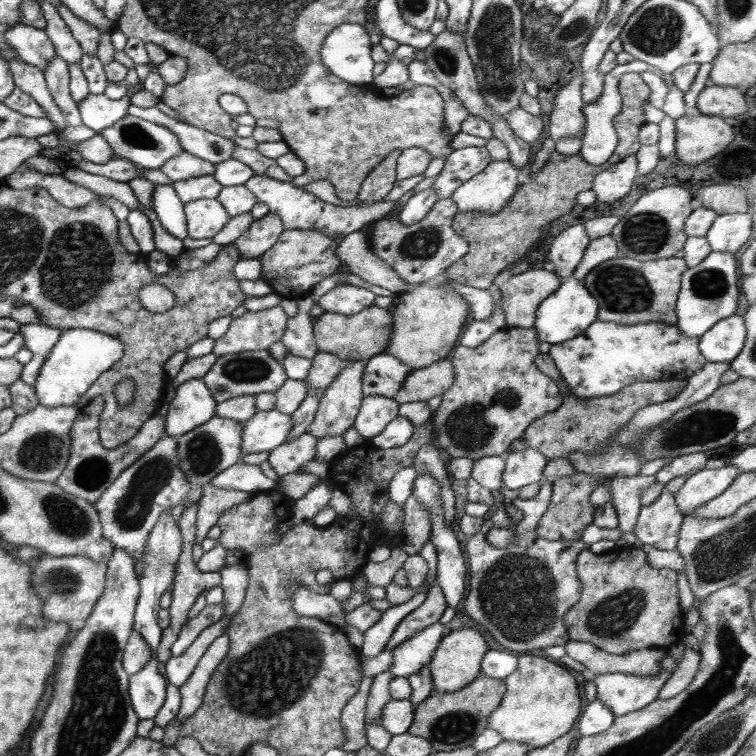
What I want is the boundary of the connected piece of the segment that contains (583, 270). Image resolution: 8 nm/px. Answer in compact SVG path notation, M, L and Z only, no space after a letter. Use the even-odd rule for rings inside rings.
M605 235L591 242L584 251L582 260L574 269L574 278L584 278L594 267L604 261L616 258L618 256L618 247L616 240L611 235Z

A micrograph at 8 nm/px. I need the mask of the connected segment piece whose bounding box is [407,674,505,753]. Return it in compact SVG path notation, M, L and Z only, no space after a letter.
M482 674L460 691L437 691L415 706L415 716L407 732L412 733L412 736L421 736L428 740L432 744L434 753L470 747L474 739L488 727L488 716L499 706L504 691L504 681L487 678Z

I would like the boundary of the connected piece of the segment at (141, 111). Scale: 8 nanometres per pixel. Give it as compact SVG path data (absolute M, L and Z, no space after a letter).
M130 104L128 114L164 125L168 130L178 135L178 139L180 139L186 152L214 165L232 159L232 154L236 150L233 139L208 132L184 121L178 121L178 119L162 113L157 106L140 107Z

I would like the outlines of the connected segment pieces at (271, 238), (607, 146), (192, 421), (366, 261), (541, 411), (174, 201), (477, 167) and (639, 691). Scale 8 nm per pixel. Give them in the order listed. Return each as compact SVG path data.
M269 212L260 219L254 219L252 225L230 245L240 251L240 259L252 259L262 256L278 241L283 229L276 214Z
M634 59L624 64L617 64L611 72L607 72L604 76L604 88L602 94L590 104L584 103L584 115L586 115L586 126L584 126L584 136L582 136L582 146L579 156L587 163L592 165L605 164L614 154L618 144L618 137L612 124L612 119L621 111L621 105L617 101L618 86L620 76L628 73L641 73L644 71L654 71L652 64L642 62L642 60Z
M192 379L180 384L174 398L168 403L165 432L172 438L208 422L217 409L217 402L202 379Z
M357 231L344 236L337 243L336 256L341 266L360 276L370 284L376 284L396 294L406 290L408 283L402 280L392 268L379 256L376 256L368 244L368 236Z
M506 327L495 332L488 340L485 340L482 344L476 346L476 348L465 347L462 345L456 345L453 350L453 356L450 356L447 360L452 362L454 366L454 383L450 385L450 388L442 394L442 401L438 406L438 409L433 411L433 417L431 418L434 426L434 442L439 448L444 448L448 452L451 459L453 458L470 458L474 460L480 460L484 456L503 456L508 452L508 448L511 447L514 440L520 439L524 431L530 426L530 423L534 419L544 416L546 413L552 413L556 408L560 408L562 404L562 394L558 389L556 381L550 376L544 374L540 369L536 368L534 364L535 356L540 353L538 347L540 346L540 339L536 335L536 327L532 328L520 328L520 327Z
M155 185L153 204L164 231L184 241L188 237L185 204L178 199L174 188L171 185Z
M485 147L454 149L444 162L431 190L438 199L451 198L460 186L485 170L490 162L489 152Z
M663 669L660 675L654 677L623 673L596 675L593 684L597 689L597 700L616 718L648 707L657 700L661 687L671 674L672 671Z

